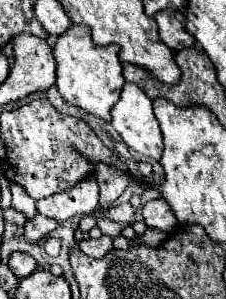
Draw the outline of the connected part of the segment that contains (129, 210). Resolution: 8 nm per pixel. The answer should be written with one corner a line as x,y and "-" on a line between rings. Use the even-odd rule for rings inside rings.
128,202
114,208
100,210
100,214
116,222
130,223
134,218
135,209

